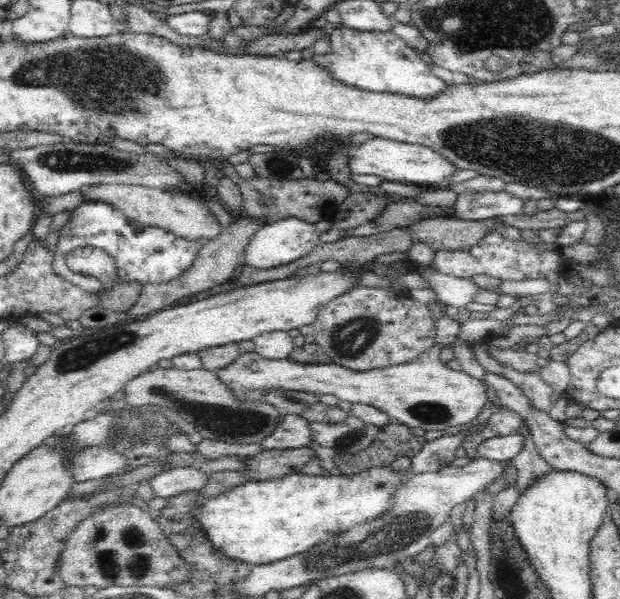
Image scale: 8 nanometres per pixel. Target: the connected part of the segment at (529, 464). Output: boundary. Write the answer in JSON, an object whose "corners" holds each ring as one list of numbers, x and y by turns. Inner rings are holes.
{"corners":[[523,421,523,427,518,431,523,438,522,450,518,451,511,462,517,470,517,486,520,494,530,483,536,481,536,477,542,477,546,475,548,471,552,471,553,467,545,461,545,459,538,453,538,448,532,440,532,434,530,430,526,428,526,424]]}

